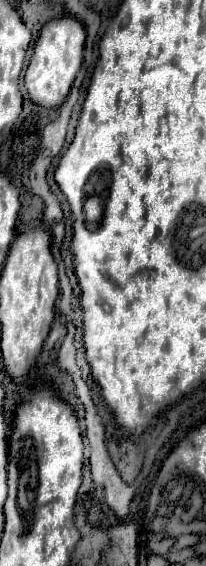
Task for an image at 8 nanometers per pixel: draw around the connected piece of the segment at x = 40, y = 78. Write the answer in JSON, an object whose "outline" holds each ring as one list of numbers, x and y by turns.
{"outline":[[62,16,46,22,40,30,40,36,36,40,34,54,30,58,28,70,24,74,24,86,30,94,30,98,46,108,56,108,64,102,64,98,70,92,72,80,82,64,82,50,86,42,86,32,80,20,74,16]]}

